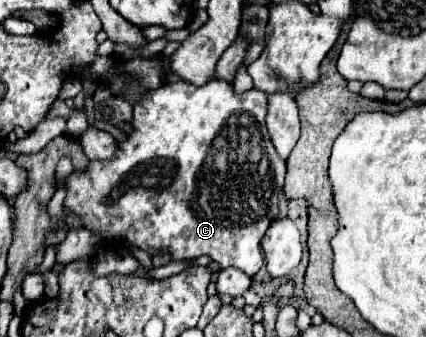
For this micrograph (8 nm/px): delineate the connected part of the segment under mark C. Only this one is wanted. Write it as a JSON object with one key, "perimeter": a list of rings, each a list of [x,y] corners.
{"perimeter":[[[212,78],[210,82],[206,82],[200,88],[190,88],[190,84],[182,84],[182,80],[178,80],[178,82],[166,82],[156,90],[148,90],[138,100],[138,104],[134,104],[134,116],[130,122],[132,132],[128,132],[124,140],[116,140],[116,154],[108,160],[90,160],[90,164],[84,170],[74,170],[72,174],[68,174],[64,178],[64,186],[66,186],[64,208],[68,212],[74,212],[80,218],[82,228],[94,232],[100,238],[106,238],[112,244],[124,242],[128,246],[146,250],[150,254],[166,250],[170,254],[172,262],[208,256],[216,264],[220,264],[220,268],[234,266],[234,268],[240,268],[242,272],[246,272],[248,276],[254,276],[264,264],[260,240],[262,240],[264,232],[270,228],[270,224],[278,218],[278,194],[282,192],[284,176],[286,176],[286,160],[282,160],[278,156],[278,152],[274,150],[264,118],[266,118],[266,94],[264,92],[252,88],[248,92],[236,96],[228,82],[216,80],[216,78]]]}

